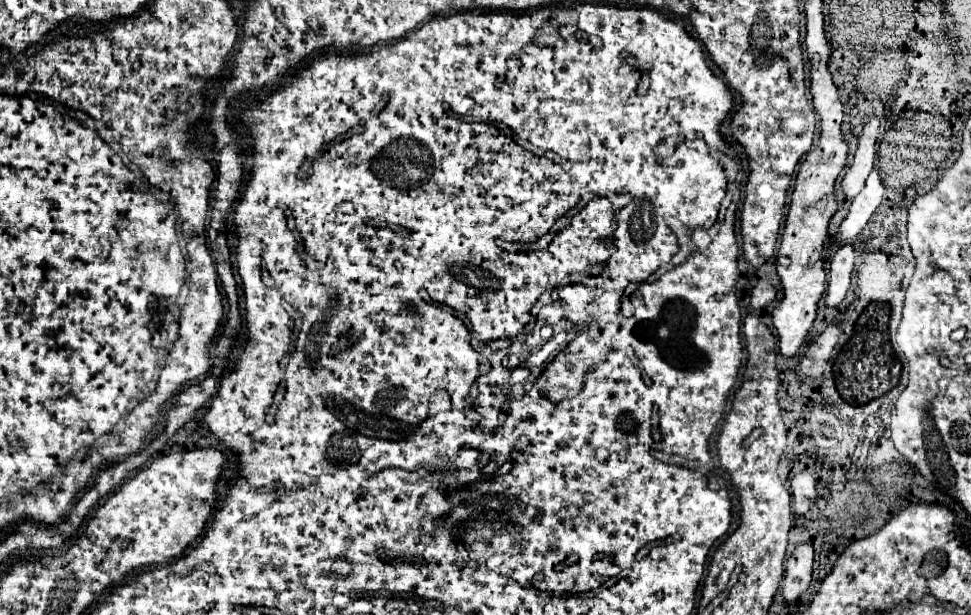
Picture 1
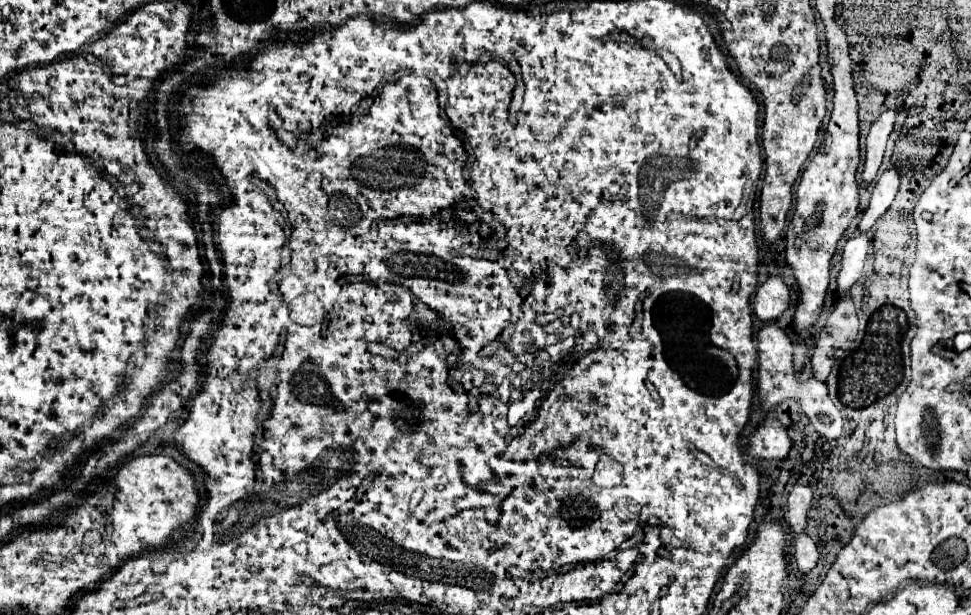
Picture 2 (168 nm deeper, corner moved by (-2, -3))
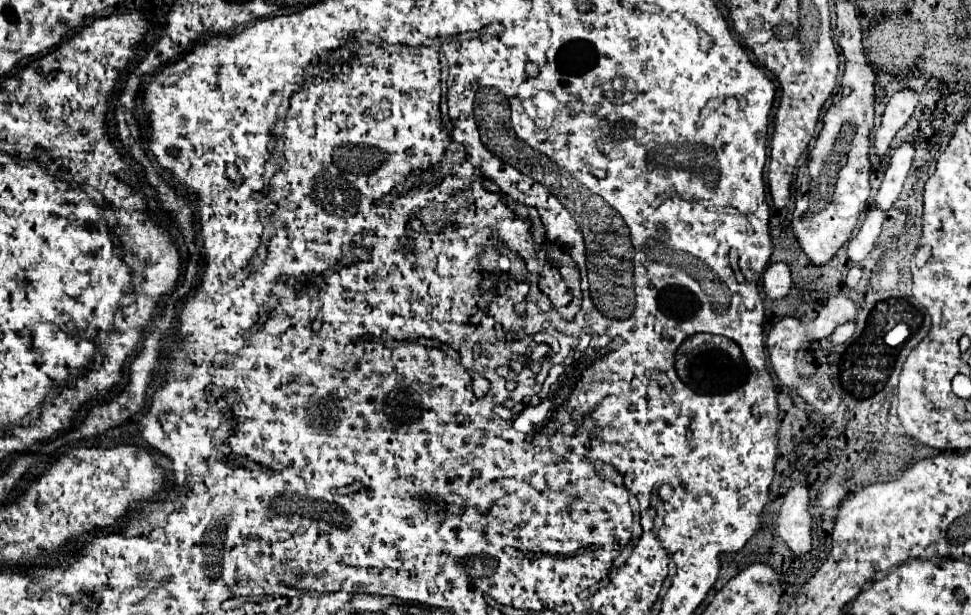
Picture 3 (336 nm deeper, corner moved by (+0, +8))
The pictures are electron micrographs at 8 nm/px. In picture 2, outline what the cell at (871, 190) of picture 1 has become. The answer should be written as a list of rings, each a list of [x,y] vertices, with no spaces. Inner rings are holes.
[[[889,169],[881,175],[877,187],[873,189],[873,195],[871,195],[871,205],[869,209],[865,211],[861,223],[859,223],[859,231],[869,231],[875,221],[891,207],[897,191],[899,191],[899,185],[901,185],[901,179],[899,179],[899,169]]]

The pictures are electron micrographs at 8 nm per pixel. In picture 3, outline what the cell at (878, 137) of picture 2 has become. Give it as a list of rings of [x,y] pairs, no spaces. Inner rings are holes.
[[[901,90],[895,96],[891,96],[891,100],[887,102],[885,112],[881,116],[881,126],[877,128],[877,134],[873,140],[877,156],[887,154],[891,140],[895,138],[897,130],[905,126],[905,122],[913,114],[915,106],[917,106],[917,94],[913,90]]]

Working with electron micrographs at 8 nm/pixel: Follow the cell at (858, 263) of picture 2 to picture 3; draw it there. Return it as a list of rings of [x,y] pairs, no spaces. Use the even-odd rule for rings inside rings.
[[[873,208],[867,212],[867,218],[863,220],[861,228],[857,230],[857,234],[847,244],[847,256],[851,262],[861,262],[873,250],[879,234],[881,234],[883,218],[885,218],[883,210]]]

